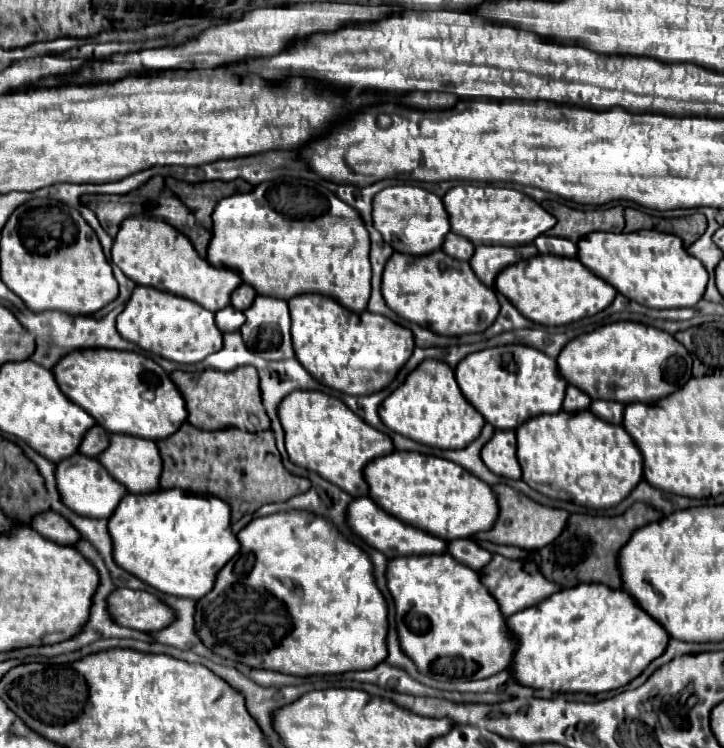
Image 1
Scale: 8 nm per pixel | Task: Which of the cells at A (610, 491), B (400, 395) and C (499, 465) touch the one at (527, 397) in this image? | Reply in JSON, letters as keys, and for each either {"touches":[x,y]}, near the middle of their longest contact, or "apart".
{"A":{"touches":[537,416]},"B":{"touches":[467,398]},"C":{"touches":[504,429]}}

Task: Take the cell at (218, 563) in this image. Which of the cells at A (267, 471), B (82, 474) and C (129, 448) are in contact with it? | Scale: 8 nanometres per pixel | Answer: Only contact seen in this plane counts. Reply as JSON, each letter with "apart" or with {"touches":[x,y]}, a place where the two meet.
{"A":{"touches":[203,495]},"B":{"touches":[118,505]},"C":{"touches":[143,492]}}

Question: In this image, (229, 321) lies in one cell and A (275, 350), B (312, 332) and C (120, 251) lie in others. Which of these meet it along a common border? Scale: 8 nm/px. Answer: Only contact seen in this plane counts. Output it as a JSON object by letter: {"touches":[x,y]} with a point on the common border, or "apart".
{"A":{"touches":[244,321]},"B":"apart","C":{"touches":[222,308]}}

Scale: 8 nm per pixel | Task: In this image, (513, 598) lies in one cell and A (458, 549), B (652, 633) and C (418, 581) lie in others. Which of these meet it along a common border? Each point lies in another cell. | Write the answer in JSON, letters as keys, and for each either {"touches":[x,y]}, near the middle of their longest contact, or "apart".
{"A":{"touches":[487,564]},"B":{"touches":[533,605]},"C":{"touches":[492,595]}}

